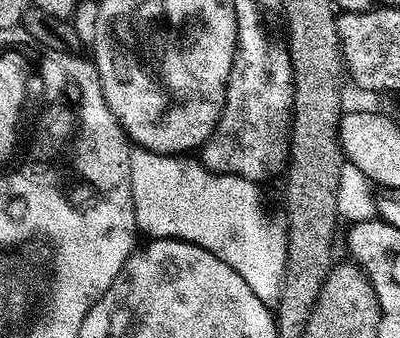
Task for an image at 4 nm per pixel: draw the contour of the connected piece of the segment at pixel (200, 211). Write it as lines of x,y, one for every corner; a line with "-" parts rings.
139,146
129,152
131,157
131,197
135,209
135,221
138,232
142,236
153,239
182,239
188,243
207,249
207,253
215,253
255,293
255,297
264,303
272,304
280,293
283,259
279,247
273,244
273,235
261,225
257,213
259,207
255,201
256,184
252,179
244,179
238,175
220,175
205,168
205,164
193,157
180,155
160,155

